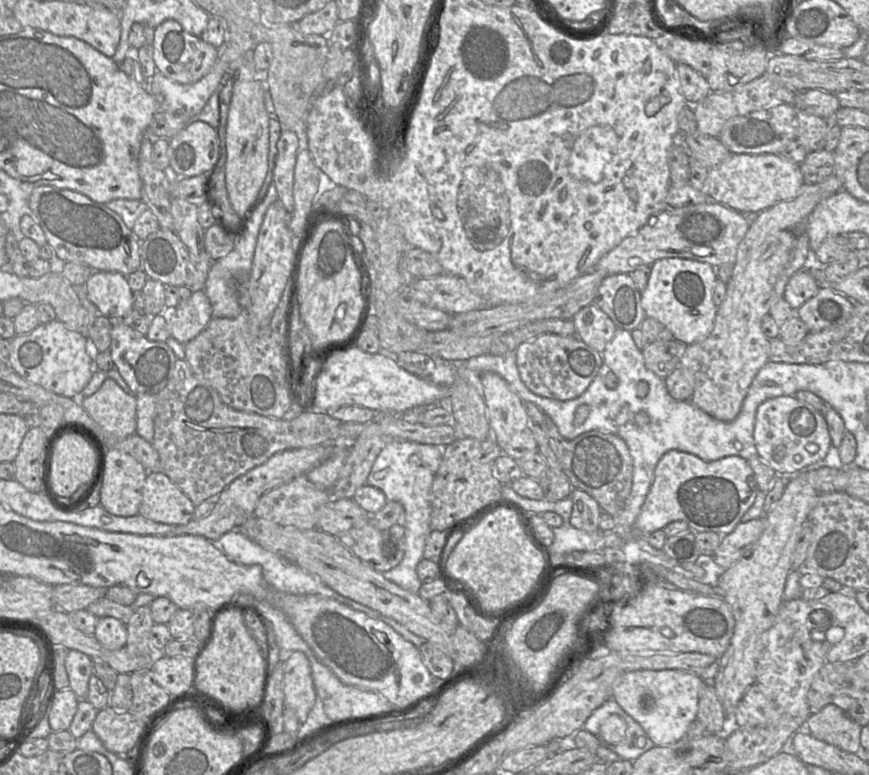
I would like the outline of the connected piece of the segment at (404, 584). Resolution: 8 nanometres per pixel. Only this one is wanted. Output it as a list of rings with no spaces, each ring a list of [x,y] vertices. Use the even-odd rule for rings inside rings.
[[[387,439],[367,477],[366,483],[380,489],[387,501],[399,502],[404,508],[404,516],[398,521],[404,528],[404,556],[397,566],[383,572],[383,575],[387,580],[412,593],[418,593],[422,584],[416,567],[423,558],[425,542],[432,531],[430,490],[442,460],[442,448],[403,439]]]

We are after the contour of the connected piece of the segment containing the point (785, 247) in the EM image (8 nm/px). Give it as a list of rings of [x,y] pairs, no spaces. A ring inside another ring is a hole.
[[[833,173],[820,183],[805,183],[796,198],[779,202],[752,218],[750,227],[738,246],[733,273],[727,283],[725,298],[718,306],[713,330],[703,340],[687,345],[679,361],[679,366],[689,375],[693,387],[690,402],[711,417],[729,422],[740,412],[755,375],[769,361],[770,340],[762,332],[762,318],[783,297],[789,279],[812,264],[808,236],[809,216],[820,202],[841,189],[841,182]]]

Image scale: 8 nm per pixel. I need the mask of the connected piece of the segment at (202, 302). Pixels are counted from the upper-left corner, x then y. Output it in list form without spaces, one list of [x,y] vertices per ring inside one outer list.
[[[204,290],[192,292],[185,302],[180,302],[168,312],[170,336],[186,344],[199,335],[212,319],[212,306]]]

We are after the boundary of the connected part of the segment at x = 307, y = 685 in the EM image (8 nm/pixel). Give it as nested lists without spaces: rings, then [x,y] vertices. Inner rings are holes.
[[[301,651],[286,653],[283,657],[284,707],[293,710],[301,724],[316,704],[316,691],[311,666]]]

